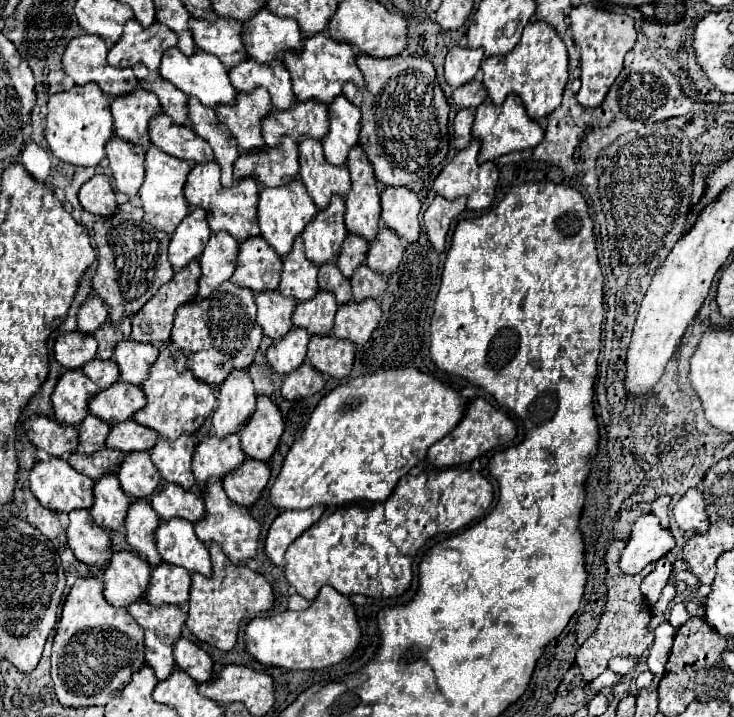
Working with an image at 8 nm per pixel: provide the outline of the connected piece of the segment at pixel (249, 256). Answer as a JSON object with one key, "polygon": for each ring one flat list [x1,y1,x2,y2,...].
{"polygon":[[252,238,252,242,240,244,240,254,236,270,230,278,240,288,250,288,252,292,276,290,282,276,282,260,274,254,272,246,264,238]]}

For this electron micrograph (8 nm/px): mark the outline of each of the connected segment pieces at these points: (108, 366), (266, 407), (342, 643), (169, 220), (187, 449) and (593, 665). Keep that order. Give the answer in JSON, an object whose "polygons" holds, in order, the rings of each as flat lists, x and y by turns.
{"polygons":[[[92,360,88,362,88,366,84,366,84,374,100,386,100,390,110,388,114,382,118,382,120,378,120,370,116,366,114,360]],[[258,396,256,414,240,432,242,450,248,458,268,462,276,452,280,436,284,432,284,420,278,406,268,396]],[[324,586,308,610,286,610,270,618,254,618,246,626,246,636,248,652,262,664,292,670,320,670,350,658,360,644,362,630,348,596,336,592,332,586]],[[154,146,146,152,146,180,144,180,144,186,140,188,138,198,144,208,144,220,152,224,156,230,162,230,172,236,176,226,190,212,190,206,184,198,184,184,186,184,190,170,192,170,192,164,172,158,170,154,164,154,162,150]],[[182,434,176,442,158,438,156,446,150,452,150,458,166,482,178,484,184,490,192,490,194,486,194,474,190,468,192,454,194,454,194,438,190,434]],[[616,540,616,542,610,544,610,548,606,552,606,564,608,564,608,576,606,576,608,602,606,602,606,610,604,610,604,614,600,618,600,624,598,624,596,632,576,652,576,664,582,668,586,682,591,682,594,678,598,678,608,668,610,658,614,658,614,656,642,656,650,648,650,644,654,642,652,632,648,632,648,624,650,624,650,618,652,618,650,606,648,606,648,602,644,600,644,596,640,592,640,582,654,570,654,564,646,566,636,576,624,574,620,570,620,564,618,564,620,562,618,548,622,544,624,544,622,540]]]}

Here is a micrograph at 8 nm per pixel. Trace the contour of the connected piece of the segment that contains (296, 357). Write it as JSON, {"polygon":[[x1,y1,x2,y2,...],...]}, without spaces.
{"polygon":[[296,326,288,332,288,338,280,338,272,342,272,346,266,352,266,360,270,368,276,374,290,374,306,360,306,348,308,348,308,332,298,330]]}

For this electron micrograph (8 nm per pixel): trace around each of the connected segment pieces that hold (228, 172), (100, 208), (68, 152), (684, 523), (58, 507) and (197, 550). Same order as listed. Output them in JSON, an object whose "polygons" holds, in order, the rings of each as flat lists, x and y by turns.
{"polygons":[[[190,98,188,120,192,124,192,130,196,130,196,134,200,134,200,138,204,138,212,146,216,162,222,170,222,184,230,188,234,184,232,168,240,156,236,142,232,142,232,134,228,134,228,128,218,122,216,112,196,102,196,98]],[[102,174,90,178,80,188,78,198,80,198,82,208,96,216,112,216,118,208,110,180,108,180,108,176,102,176]],[[96,84,74,86,68,92,50,96,46,116,46,140,52,154,74,166,98,166,102,162,104,146,112,138,112,114,110,98]],[[692,488,682,496,674,506,674,520,684,532,702,534,708,530,708,516,704,514,704,498,700,490]],[[52,458,50,462,38,462,32,472,30,472,30,490,34,492,36,500,52,510,52,512,72,512,72,510,80,510,80,508,86,508,90,510,92,504,94,504,94,482,90,478,86,478,84,474,76,472,66,460,62,458]],[[160,522,156,530,156,548,160,556,174,566,182,566,202,576,212,576,212,560,204,542,194,534,190,522]]]}

